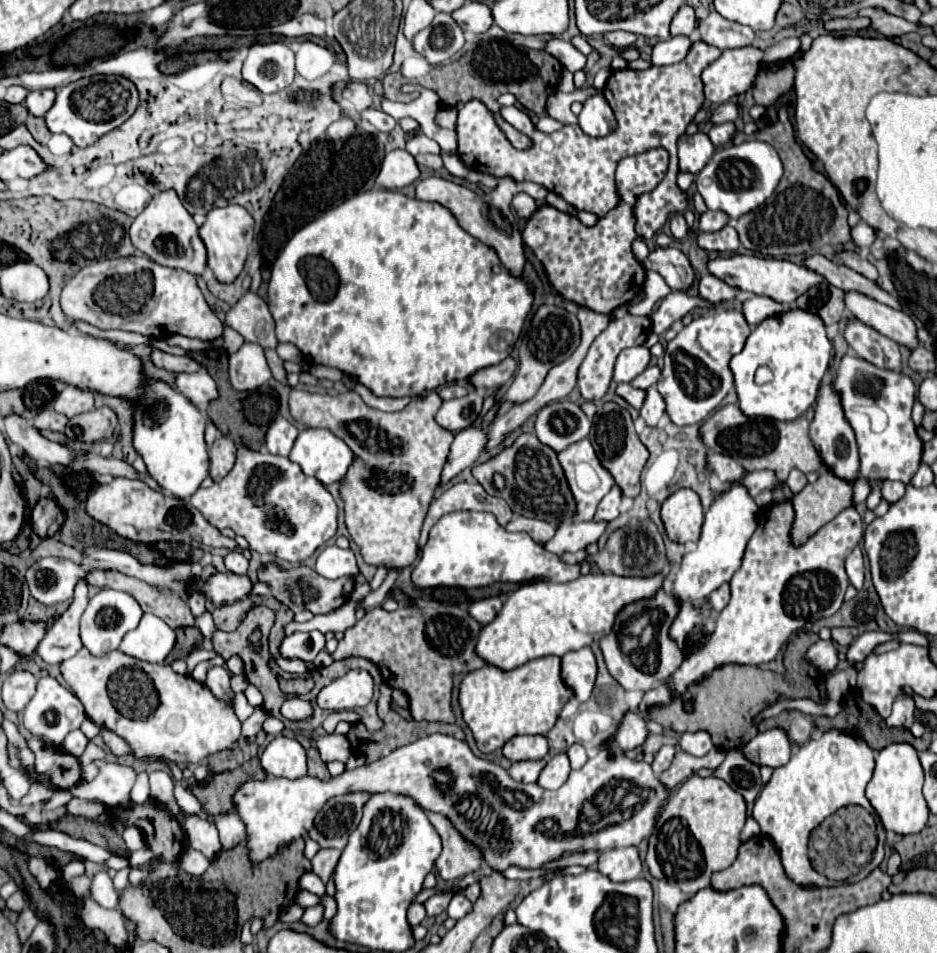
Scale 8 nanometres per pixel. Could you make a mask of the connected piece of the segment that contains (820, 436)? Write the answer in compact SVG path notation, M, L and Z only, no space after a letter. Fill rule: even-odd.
M823 386L819 390L819 400L817 400L817 406L815 406L815 418L811 422L809 434L811 434L811 440L813 440L819 456L823 458L825 466L837 478L847 480L847 482L855 482L857 476L859 476L859 464L861 464L859 462L859 450L857 450L855 434L853 434L849 422L843 416L843 408L837 400L837 394L833 392L833 386Z

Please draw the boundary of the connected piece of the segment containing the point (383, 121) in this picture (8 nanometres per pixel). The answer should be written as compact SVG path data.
M367 108L367 110L363 110L363 112L361 112L361 120L371 122L379 132L387 132L387 134L397 126L397 122L395 122L391 116L387 116L385 112L375 110L375 108Z

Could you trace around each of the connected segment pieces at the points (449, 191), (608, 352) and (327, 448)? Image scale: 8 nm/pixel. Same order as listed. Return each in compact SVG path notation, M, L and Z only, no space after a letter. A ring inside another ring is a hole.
M427 176L417 182L415 198L425 200L425 202L437 202L437 204L449 208L463 230L467 230L471 236L475 236L483 244L491 246L499 254L503 266L513 276L521 276L523 264L525 264L523 240L521 240L521 232L515 224L515 214L511 210L511 198L517 192L547 192L547 188L541 188L541 184L533 184L533 182L515 182L515 180L503 178L503 184L499 184L491 194L479 196L473 190L469 190L461 184L455 184L451 180L445 180L439 176Z
M627 304L619 306L613 310L613 320L609 322L609 326L605 328L605 332L601 332L601 336L597 336L579 368L579 390L581 390L581 396L585 400L601 400L609 388L609 382L613 378L613 364L615 364L615 358L617 354L623 350L623 348L629 348L629 346L641 346L647 338L647 334L651 332L651 320L649 316L635 316L629 312Z
M307 428L299 432L289 460L297 462L307 476L313 476L327 486L345 476L353 462L353 452L349 452L349 446L329 430Z

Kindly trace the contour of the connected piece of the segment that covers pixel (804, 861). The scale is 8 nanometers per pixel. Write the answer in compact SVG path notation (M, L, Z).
M829 730L819 738L799 746L791 760L773 772L771 780L755 800L753 818L759 822L761 832L775 842L783 860L783 868L793 882L805 886L817 884L819 888L837 884L835 880L821 876L809 864L809 836L813 828L825 820L825 816L831 816L845 804L861 804L867 812L875 812L865 798L865 786L873 776L873 768L875 752L865 744L863 738Z

